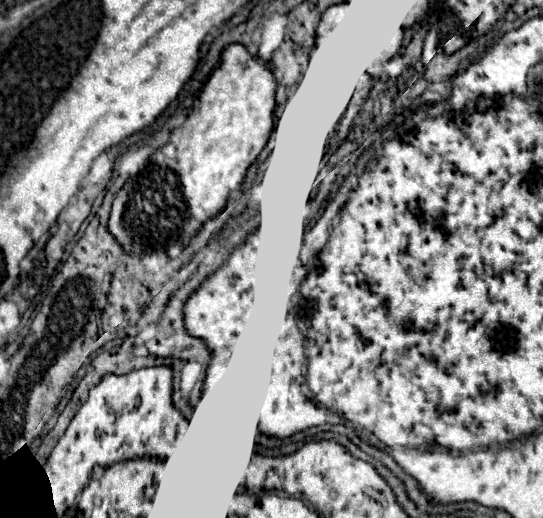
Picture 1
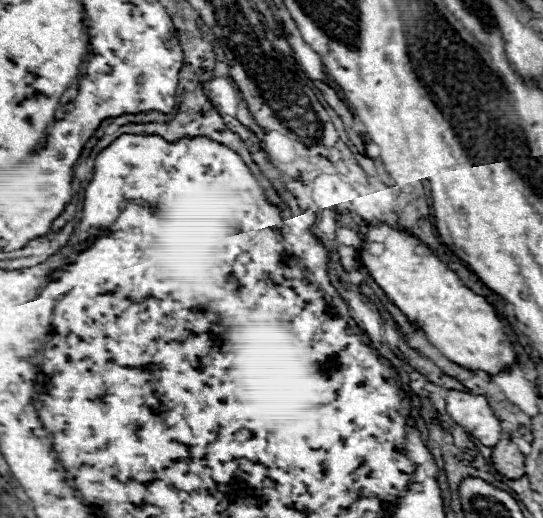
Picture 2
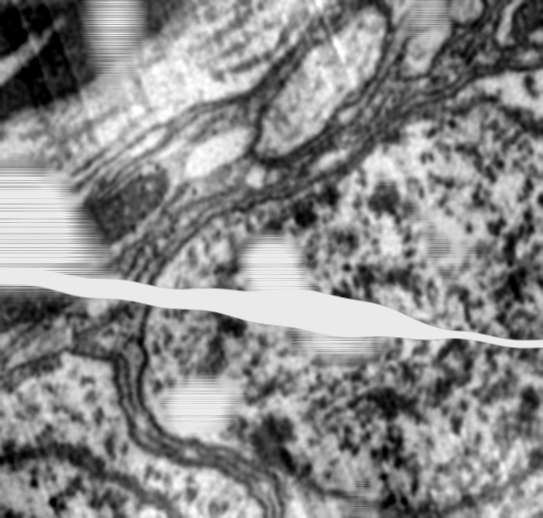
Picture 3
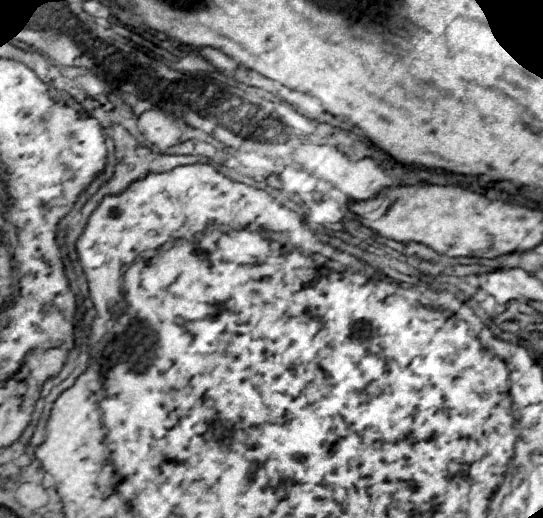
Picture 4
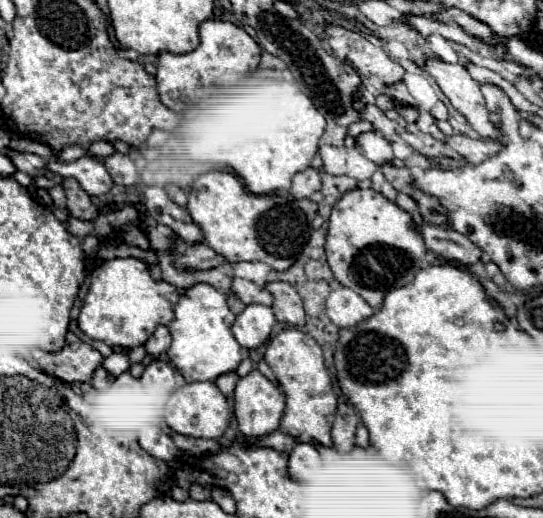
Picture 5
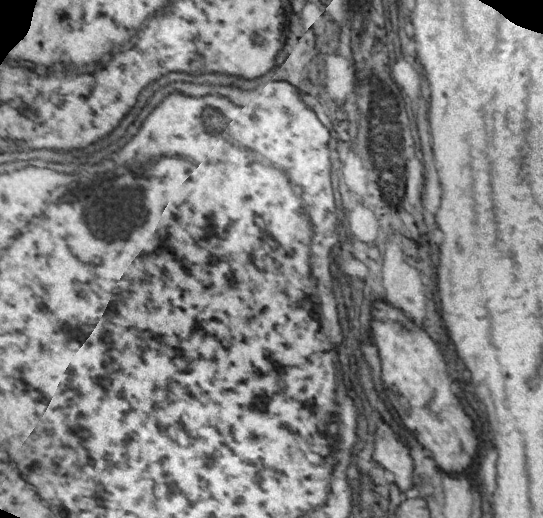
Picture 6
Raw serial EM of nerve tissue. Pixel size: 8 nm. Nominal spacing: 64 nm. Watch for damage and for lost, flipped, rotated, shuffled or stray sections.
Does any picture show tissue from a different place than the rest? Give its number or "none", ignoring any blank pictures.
5

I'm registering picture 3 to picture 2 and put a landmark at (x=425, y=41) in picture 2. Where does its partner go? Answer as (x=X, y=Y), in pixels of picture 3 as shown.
(x=44, y=84)

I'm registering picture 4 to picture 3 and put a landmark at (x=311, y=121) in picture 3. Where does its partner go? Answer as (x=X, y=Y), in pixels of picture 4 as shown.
(x=400, y=228)

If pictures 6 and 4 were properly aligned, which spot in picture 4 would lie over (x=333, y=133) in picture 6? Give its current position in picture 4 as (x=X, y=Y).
(x=207, y=156)

